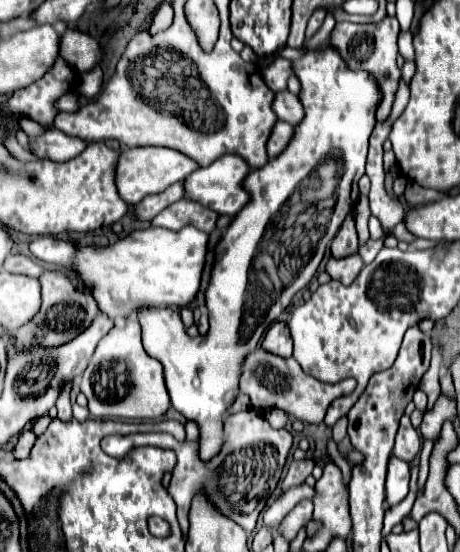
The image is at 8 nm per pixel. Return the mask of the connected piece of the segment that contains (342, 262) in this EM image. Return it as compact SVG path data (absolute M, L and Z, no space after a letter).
M352 254L352 256L346 256L346 258L330 258L328 264L326 264L326 272L334 278L334 280L340 280L342 284L352 284L354 278L360 274L364 262L358 254Z

